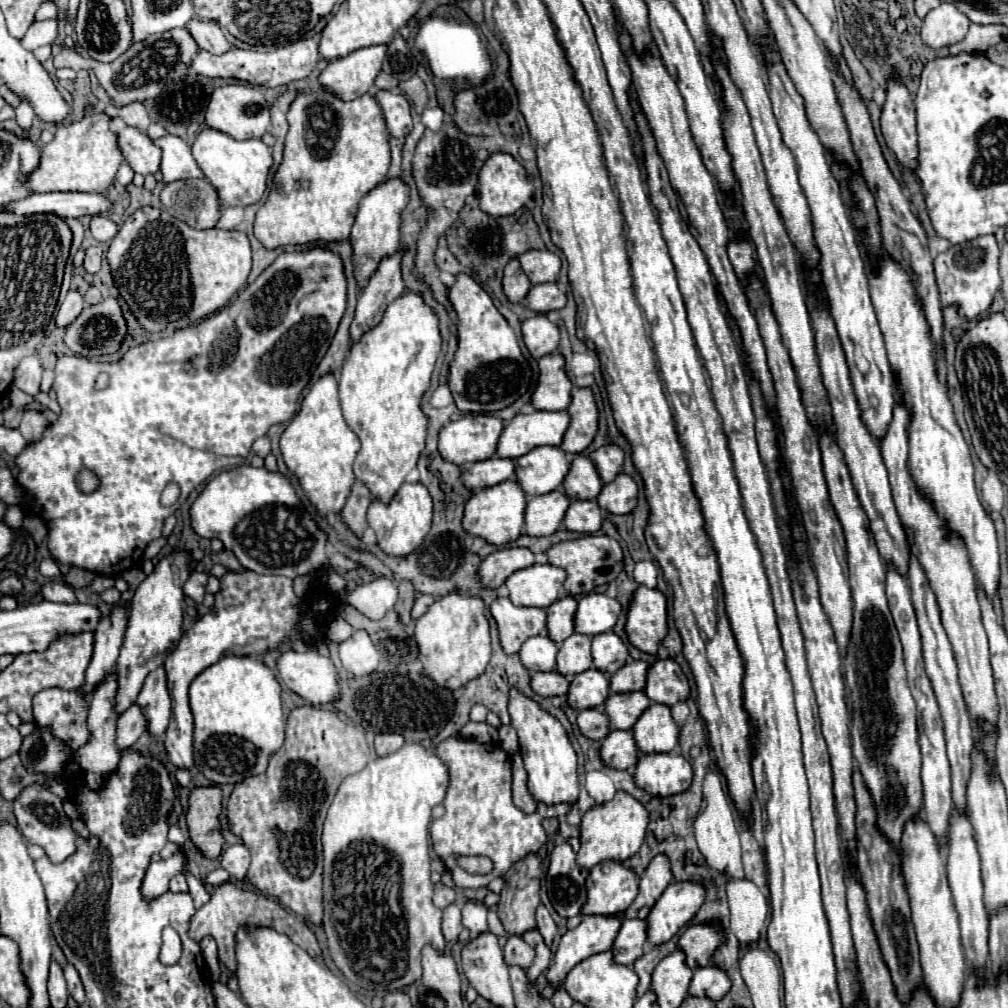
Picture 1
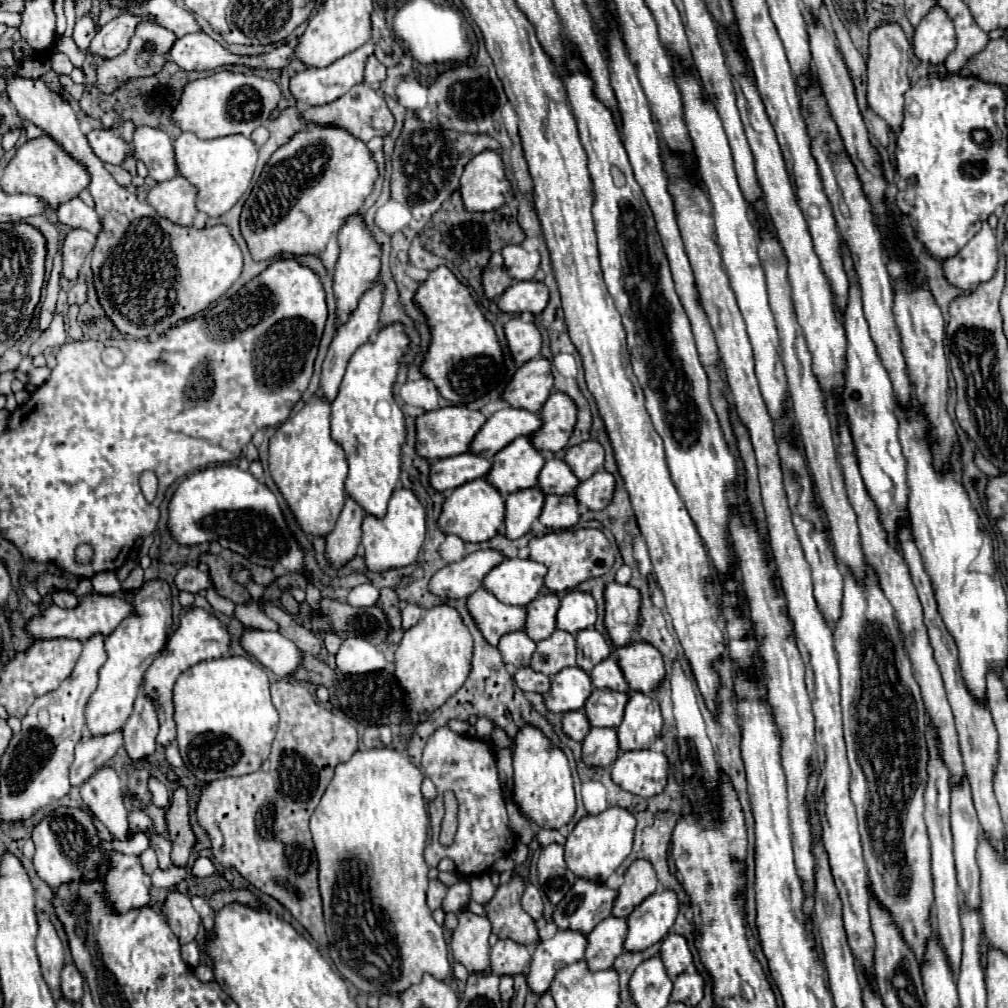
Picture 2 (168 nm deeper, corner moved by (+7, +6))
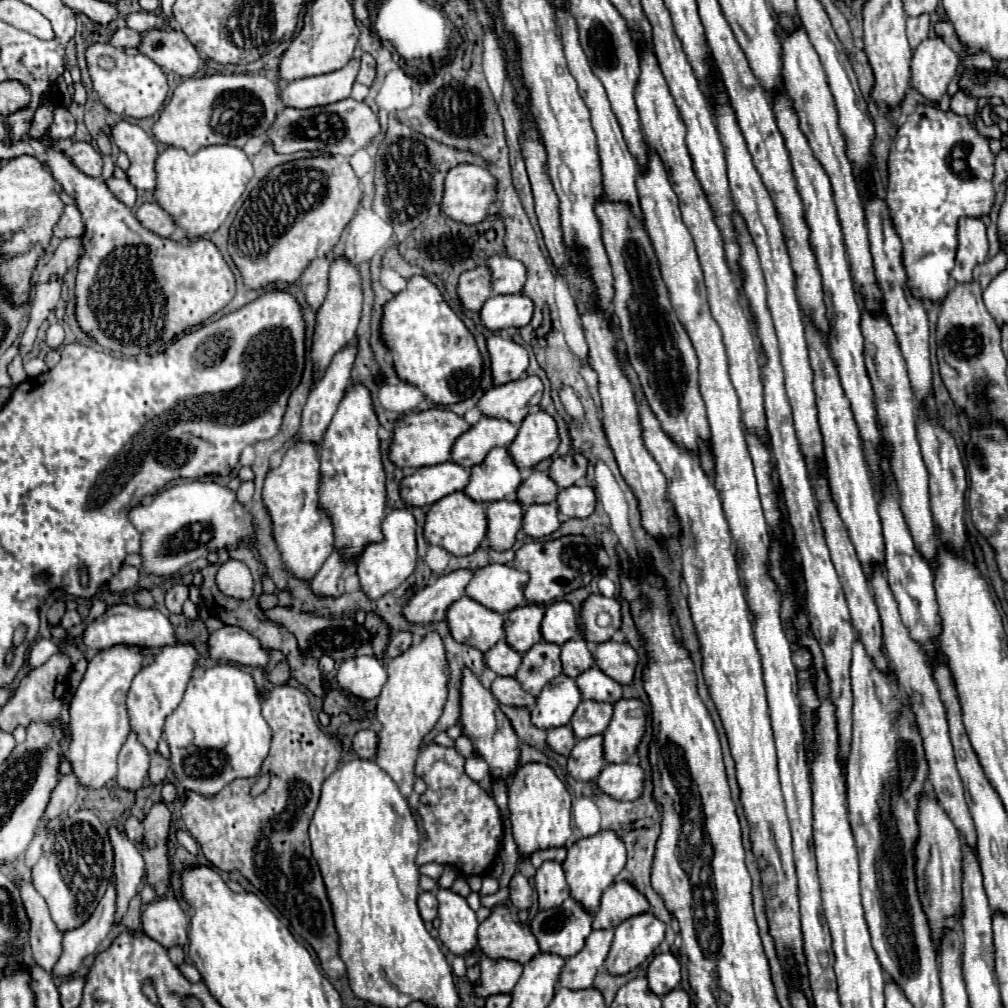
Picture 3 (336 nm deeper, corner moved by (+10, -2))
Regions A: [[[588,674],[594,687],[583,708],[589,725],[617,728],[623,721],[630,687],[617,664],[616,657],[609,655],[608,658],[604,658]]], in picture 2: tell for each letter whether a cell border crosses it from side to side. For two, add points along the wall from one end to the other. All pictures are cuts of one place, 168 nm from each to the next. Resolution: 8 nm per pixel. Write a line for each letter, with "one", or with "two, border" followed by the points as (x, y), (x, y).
A: two, border (594, 689), (608, 688), (627, 693)

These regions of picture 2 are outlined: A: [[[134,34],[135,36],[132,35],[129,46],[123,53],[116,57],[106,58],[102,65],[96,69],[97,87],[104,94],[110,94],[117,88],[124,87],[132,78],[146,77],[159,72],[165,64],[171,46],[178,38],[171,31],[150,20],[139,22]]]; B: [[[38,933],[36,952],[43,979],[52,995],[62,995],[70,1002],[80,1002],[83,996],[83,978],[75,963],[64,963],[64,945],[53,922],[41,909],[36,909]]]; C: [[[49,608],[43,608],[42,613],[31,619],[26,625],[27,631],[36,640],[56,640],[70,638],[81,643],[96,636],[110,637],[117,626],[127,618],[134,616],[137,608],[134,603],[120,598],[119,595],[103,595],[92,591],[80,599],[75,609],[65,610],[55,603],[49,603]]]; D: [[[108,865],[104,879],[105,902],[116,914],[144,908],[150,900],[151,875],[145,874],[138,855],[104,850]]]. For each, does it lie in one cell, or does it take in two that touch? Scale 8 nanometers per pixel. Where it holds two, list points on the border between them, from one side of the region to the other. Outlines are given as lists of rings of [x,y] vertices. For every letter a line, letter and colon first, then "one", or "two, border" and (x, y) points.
A: one
B: two, border (65, 964), (59, 975), (59, 993)
C: one
D: one

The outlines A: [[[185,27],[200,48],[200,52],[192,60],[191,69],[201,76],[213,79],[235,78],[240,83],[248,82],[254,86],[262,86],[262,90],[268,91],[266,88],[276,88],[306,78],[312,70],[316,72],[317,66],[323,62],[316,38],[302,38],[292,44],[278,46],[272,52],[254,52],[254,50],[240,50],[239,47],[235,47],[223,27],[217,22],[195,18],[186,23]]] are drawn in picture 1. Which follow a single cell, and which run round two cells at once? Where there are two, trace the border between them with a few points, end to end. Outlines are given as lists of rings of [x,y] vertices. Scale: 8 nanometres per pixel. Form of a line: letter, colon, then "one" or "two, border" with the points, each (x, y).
A: two, border (235, 47), (220, 54), (200, 50)

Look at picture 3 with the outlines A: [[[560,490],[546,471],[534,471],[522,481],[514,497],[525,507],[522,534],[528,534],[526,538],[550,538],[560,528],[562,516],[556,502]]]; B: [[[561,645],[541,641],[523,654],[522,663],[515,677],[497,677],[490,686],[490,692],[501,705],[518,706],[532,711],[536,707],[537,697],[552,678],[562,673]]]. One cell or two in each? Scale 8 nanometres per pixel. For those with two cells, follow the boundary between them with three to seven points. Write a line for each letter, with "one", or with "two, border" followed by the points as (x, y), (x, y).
A: two, border (555, 502), (531, 503), (525, 507)
B: two, border (515, 677), (525, 689), (536, 697)

